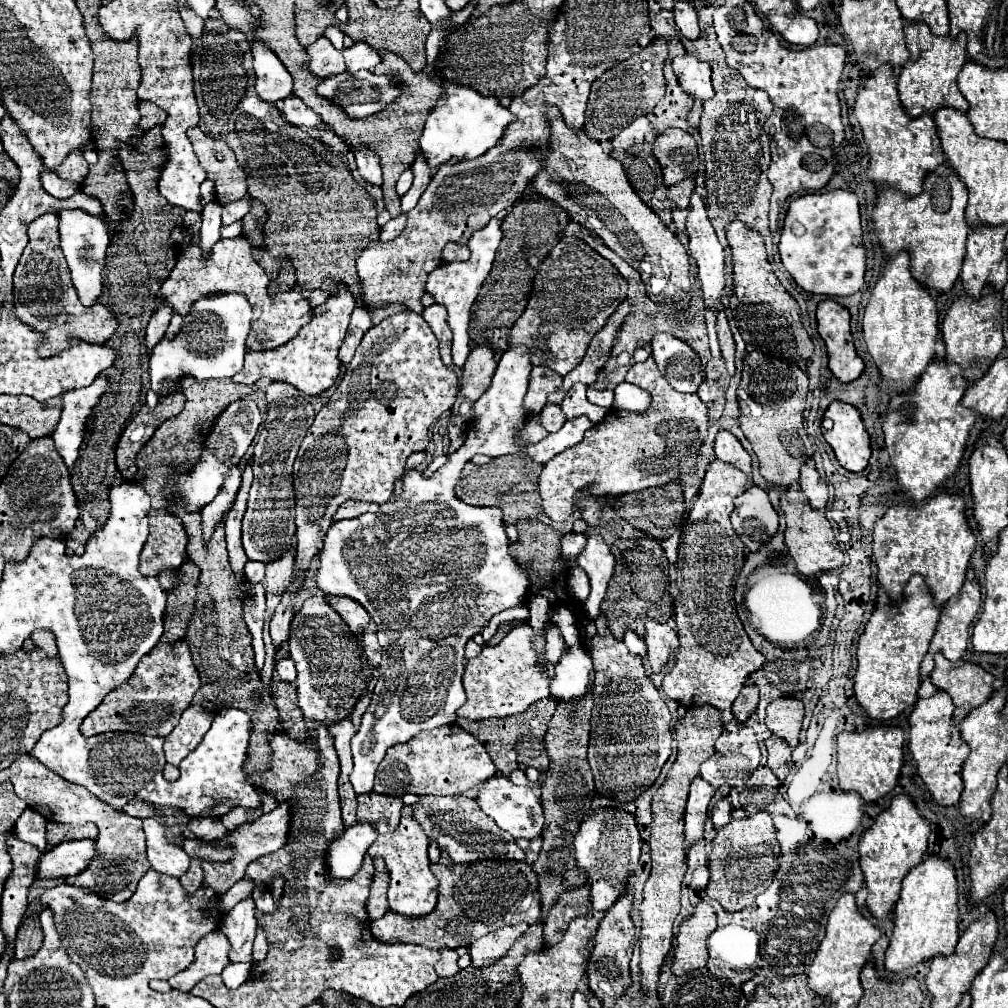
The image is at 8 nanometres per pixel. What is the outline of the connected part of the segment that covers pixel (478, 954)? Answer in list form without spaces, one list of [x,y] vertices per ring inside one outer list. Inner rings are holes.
[[[518,923],[518,925],[506,925],[502,929],[496,929],[480,939],[476,939],[470,945],[470,955],[472,955],[472,965],[474,967],[484,967],[506,955],[506,951],[514,945],[514,941],[526,933],[528,925]]]

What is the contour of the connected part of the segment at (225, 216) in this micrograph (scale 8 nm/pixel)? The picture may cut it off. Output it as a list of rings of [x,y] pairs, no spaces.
[[[246,195],[242,201],[236,201],[236,203],[230,203],[230,205],[224,205],[222,207],[222,223],[224,225],[230,225],[234,221],[240,221],[240,217],[244,217],[248,213],[248,207],[250,207],[250,197]]]

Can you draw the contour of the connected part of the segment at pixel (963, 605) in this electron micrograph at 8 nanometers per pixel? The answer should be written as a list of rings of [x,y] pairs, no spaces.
[[[966,579],[958,597],[952,597],[942,607],[942,617],[938,629],[930,641],[928,653],[922,661],[922,677],[930,675],[934,669],[934,655],[942,653],[950,661],[960,661],[968,647],[968,627],[974,621],[982,595],[976,579]]]

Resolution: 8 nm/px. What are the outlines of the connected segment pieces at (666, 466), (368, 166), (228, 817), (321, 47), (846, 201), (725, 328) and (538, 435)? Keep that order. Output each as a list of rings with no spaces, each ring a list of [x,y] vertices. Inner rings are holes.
[[[652,357],[634,363],[626,381],[646,389],[652,395],[652,405],[646,413],[626,413],[612,409],[604,423],[586,431],[584,439],[546,463],[538,487],[544,513],[552,521],[566,521],[574,509],[576,491],[592,485],[596,497],[624,495],[648,487],[662,487],[680,479],[684,473],[696,471],[698,451],[708,437],[708,407],[698,395],[680,393],[670,387],[660,375]]]
[[[354,149],[356,155],[356,165],[360,175],[374,185],[382,183],[382,171],[380,171],[380,161],[378,157],[374,157],[374,153],[370,153],[370,149]]]
[[[234,807],[230,813],[222,815],[220,821],[222,821],[222,825],[224,825],[228,831],[232,831],[232,829],[240,827],[242,823],[246,823],[246,821],[254,821],[261,815],[263,815],[263,813],[260,811],[260,808],[247,809],[246,807]]]
[[[318,37],[312,45],[306,47],[306,51],[310,57],[308,69],[310,69],[310,73],[318,75],[320,79],[346,71],[342,51],[338,51],[326,37]]]
[[[834,189],[794,199],[788,207],[778,247],[782,265],[804,291],[832,297],[854,295],[862,289],[866,271],[858,197],[852,191]]]
[[[718,303],[718,307],[716,307],[716,319],[718,319],[718,325],[716,325],[718,341],[720,341],[720,349],[722,349],[722,357],[724,357],[726,369],[728,369],[730,375],[736,375],[736,365],[734,365],[736,345],[734,345],[734,337],[732,337],[732,331],[730,331],[730,325],[728,325],[728,319],[726,319],[722,303]]]
[[[534,415],[534,417],[528,417],[528,423],[520,429],[520,441],[540,441],[540,439],[544,439],[548,435],[548,431],[540,425],[540,421],[538,421],[538,417]]]

